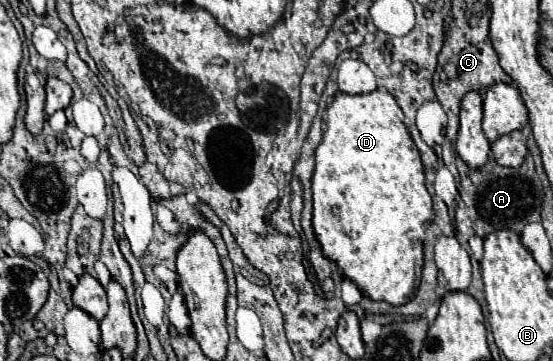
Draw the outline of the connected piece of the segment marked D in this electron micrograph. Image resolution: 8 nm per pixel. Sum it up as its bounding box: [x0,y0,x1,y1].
[312,91,434,305]

